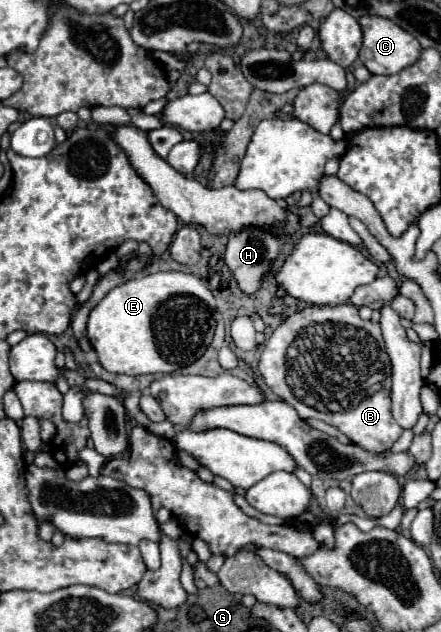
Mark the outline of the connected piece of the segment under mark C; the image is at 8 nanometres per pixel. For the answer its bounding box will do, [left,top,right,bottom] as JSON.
[359,16,421,76]

